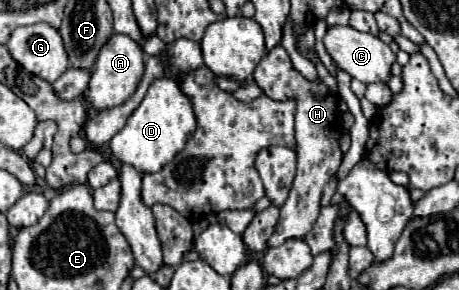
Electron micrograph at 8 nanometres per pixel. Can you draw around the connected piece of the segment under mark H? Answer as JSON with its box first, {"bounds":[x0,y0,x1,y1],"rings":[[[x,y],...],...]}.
{"bounds":[253,44,343,246],"rings":[[[281,44],[267,52],[263,62],[255,68],[253,78],[265,96],[279,102],[285,102],[289,98],[297,100],[297,116],[295,116],[297,176],[293,180],[289,198],[281,206],[281,218],[275,226],[275,232],[269,238],[269,246],[279,246],[287,238],[303,238],[311,230],[321,210],[319,202],[323,196],[323,188],[335,176],[341,164],[343,152],[341,152],[339,140],[343,134],[343,126],[341,126],[341,114],[339,114],[339,98],[329,92],[329,86],[321,78],[317,82],[309,82],[307,78],[303,78],[293,68],[291,58]]]}

